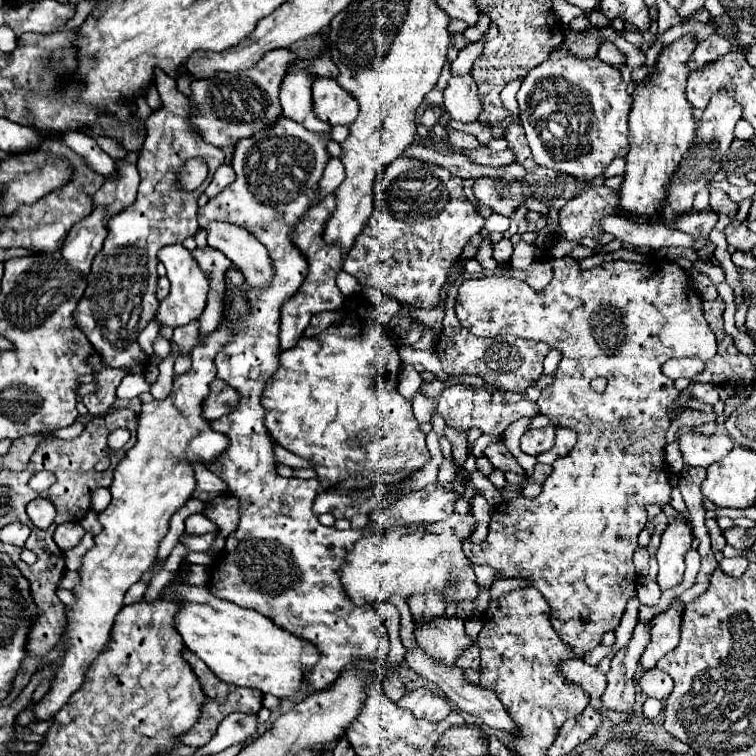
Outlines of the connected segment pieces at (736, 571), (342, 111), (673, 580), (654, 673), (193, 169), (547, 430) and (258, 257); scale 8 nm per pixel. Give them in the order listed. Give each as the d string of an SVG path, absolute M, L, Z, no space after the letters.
M725 557L725 559L719 563L719 569L721 569L725 575L729 575L729 577L741 577L741 575L745 573L747 565L749 565L749 561L747 561L745 557L731 557L731 559Z
M335 81L313 83L313 111L327 125L349 125L357 119L357 101Z
M673 521L661 537L661 547L657 551L659 573L657 583L661 591L667 591L681 583L685 573L685 553L691 549L691 529L683 521Z
M651 669L649 673L641 673L639 685L641 685L643 693L647 693L649 697L655 697L655 699L667 699L673 691L673 679L659 669Z
M193 157L181 167L179 175L181 175L181 177L177 177L179 189L195 191L207 177L207 163L203 159L199 159L199 157Z
M547 425L541 429L529 429L521 437L521 451L537 457L539 453L551 449L553 443L555 443L555 427L553 425Z
M209 225L207 243L225 253L249 285L267 285L269 277L273 277L265 247L239 225Z

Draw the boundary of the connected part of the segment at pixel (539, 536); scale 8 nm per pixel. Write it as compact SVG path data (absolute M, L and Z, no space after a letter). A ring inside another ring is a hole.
M563 257L563 259L553 259L553 279L551 283L545 287L545 291L535 293L533 289L529 289L529 285L525 285L519 279L513 277L503 277L503 275L493 275L493 277L481 277L481 279L467 279L461 283L459 287L459 295L455 301L455 315L459 319L459 323L471 331L473 335L479 337L497 337L497 335L517 335L523 339L533 339L533 341L545 341L551 349L559 349L563 359L559 363L559 369L555 371L555 381L553 385L545 387L541 391L541 397L537 401L537 407L543 415L547 415L551 419L551 423L555 427L573 427L579 433L577 445L571 449L571 453L567 457L561 457L553 463L553 473L547 477L547 481L543 483L543 491L533 497L531 501L503 501L501 505L497 505L493 509L491 521L489 521L489 535L483 543L475 545L469 539L463 541L463 551L469 557L469 561L473 565L489 565L495 569L495 573L499 573L503 579L525 579L531 587L535 587L545 601L551 607L551 625L557 631L557 635L561 637L561 641L565 645L569 645L573 657L581 659L585 653L589 653L591 649L595 649L601 643L601 637L607 631L615 631L621 615L625 613L625 605L629 599L633 599L637 595L637 571L633 565L633 553L639 547L637 543L637 535L641 533L641 529L647 523L647 505L657 503L657 505L667 505L669 497L671 497L671 485L669 485L669 471L665 465L665 435L667 429L671 427L671 423L679 417L679 413L683 411L679 407L675 417L669 417L667 407L669 403L673 403L681 393L675 389L673 381L669 381L669 377L665 377L661 373L661 365L667 359L673 357L691 357L691 359L701 359L707 361L709 357L713 357L717 353L717 341L715 341L715 333L711 331L709 323L703 317L703 309L701 309L701 297L697 293L695 281L693 277L681 269L675 261L655 261L655 263L633 263L633 261L605 261L589 271L581 271L579 261L571 259L571 257ZM595 377L603 377L607 381L607 389L603 393L595 393L591 389L591 381Z

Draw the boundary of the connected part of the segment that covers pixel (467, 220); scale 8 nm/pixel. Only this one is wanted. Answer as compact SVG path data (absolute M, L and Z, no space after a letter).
M397 157L391 161L379 181L375 191L375 211L365 223L363 231L357 235L353 249L345 255L343 269L357 277L361 285L369 285L399 303L409 303L415 307L433 309L439 305L439 289L447 281L449 269L459 261L463 247L469 239L479 233L485 219L473 209L471 201L463 195L463 179L451 175L447 169L429 165L417 159Z

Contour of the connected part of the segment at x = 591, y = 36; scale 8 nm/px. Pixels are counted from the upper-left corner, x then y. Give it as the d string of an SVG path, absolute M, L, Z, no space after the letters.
M587 27L577 39L565 39L563 47L569 51L569 55L579 57L579 59L587 59L587 57L597 55L597 47L603 41L605 41L603 35L595 27Z

